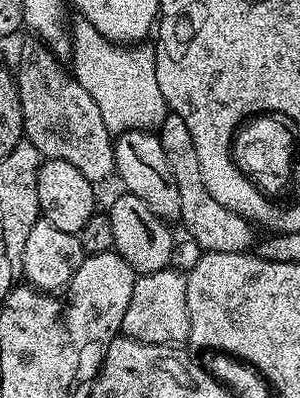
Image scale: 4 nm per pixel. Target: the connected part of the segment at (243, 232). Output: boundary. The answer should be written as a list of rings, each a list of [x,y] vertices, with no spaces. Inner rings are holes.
[[[169,112],[160,124],[158,136],[162,143],[162,151],[166,151],[166,163],[170,163],[170,171],[174,171],[174,183],[178,183],[178,196],[182,203],[179,224],[189,238],[199,243],[206,253],[246,253],[253,248],[252,232],[254,226],[242,215],[234,215],[234,211],[226,211],[222,203],[218,203],[206,191],[206,183],[202,183],[202,171],[198,171],[198,151],[194,151],[194,139],[190,139],[190,131],[182,120],[182,115]]]

